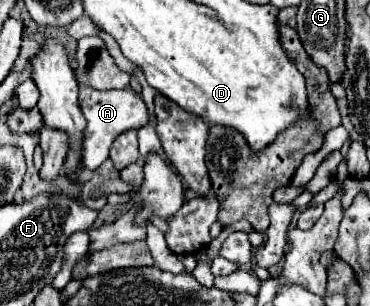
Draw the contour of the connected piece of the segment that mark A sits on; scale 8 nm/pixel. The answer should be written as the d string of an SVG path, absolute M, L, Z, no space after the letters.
M123 88L123 90L109 90L109 92L99 92L93 90L87 100L81 102L83 116L87 118L87 128L83 136L83 166L89 170L95 170L99 164L103 164L109 158L109 148L113 140L127 130L139 130L145 124L149 124L149 110L143 102L143 96L133 92L133 88Z

